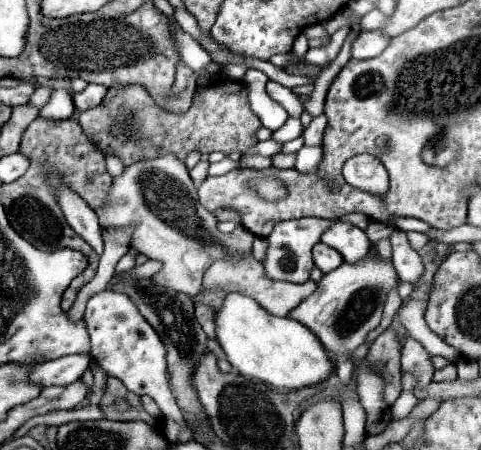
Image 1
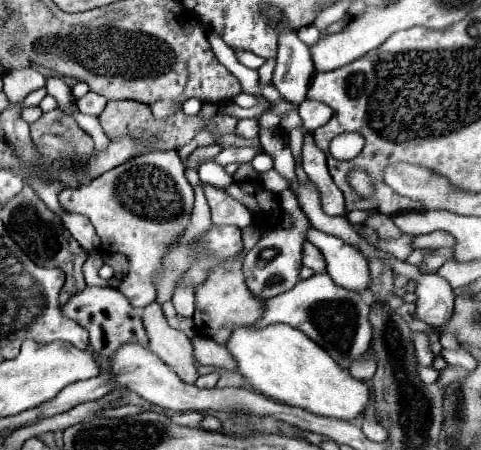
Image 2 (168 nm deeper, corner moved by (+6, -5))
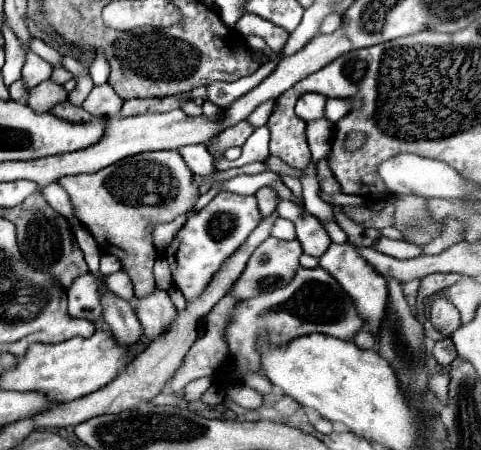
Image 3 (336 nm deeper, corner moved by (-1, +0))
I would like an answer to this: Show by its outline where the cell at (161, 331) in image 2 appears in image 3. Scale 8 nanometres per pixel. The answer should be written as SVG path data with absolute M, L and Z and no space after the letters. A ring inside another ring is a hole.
M154 289L142 299L136 299L136 315L142 323L144 335L148 339L156 339L160 331L164 331L164 327L168 327L168 323L176 317L176 307L166 291Z

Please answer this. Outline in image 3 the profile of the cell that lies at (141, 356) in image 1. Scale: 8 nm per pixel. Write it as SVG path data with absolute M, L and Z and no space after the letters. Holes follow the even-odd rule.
M90 273L76 277L72 285L66 289L66 297L68 297L68 313L72 317L84 317L94 323L102 321L100 293L96 287L96 279Z

